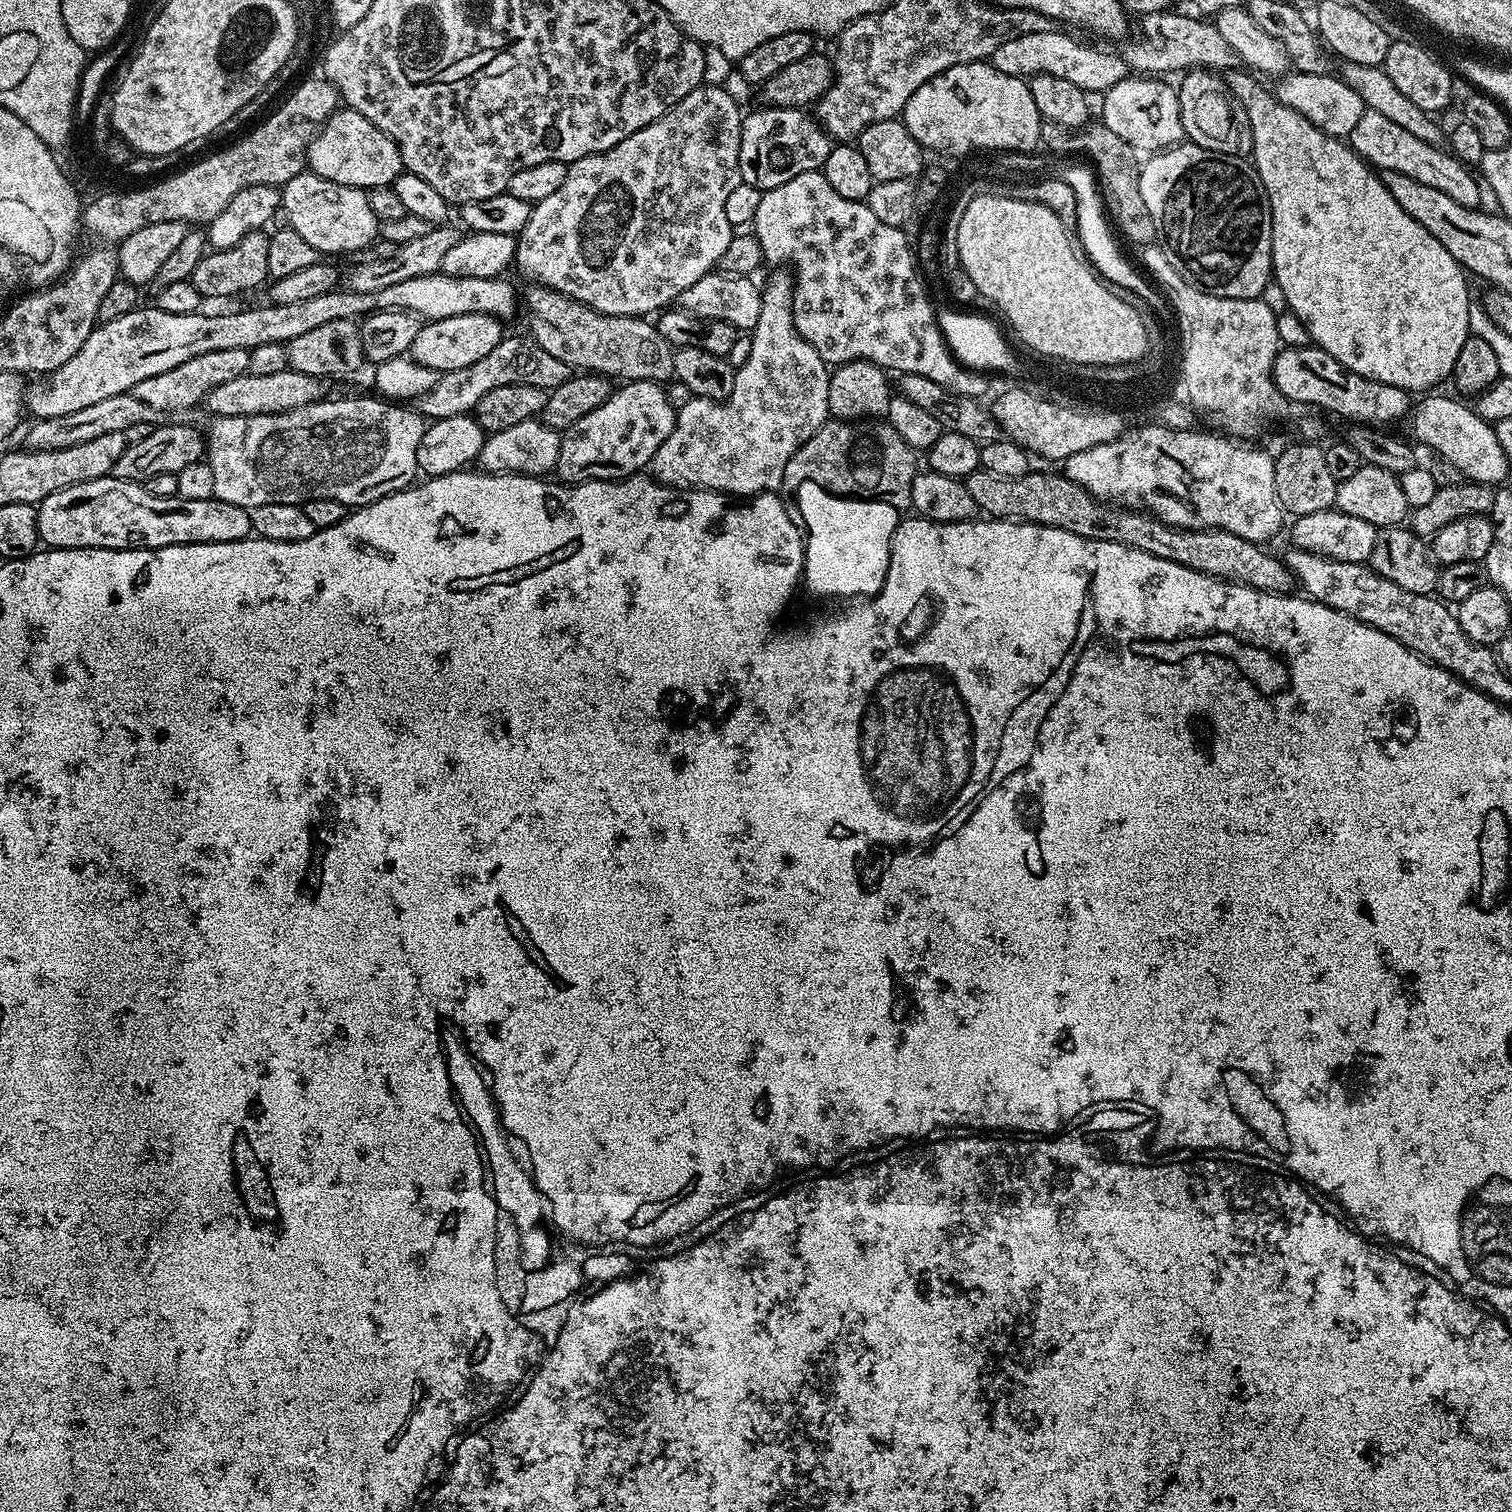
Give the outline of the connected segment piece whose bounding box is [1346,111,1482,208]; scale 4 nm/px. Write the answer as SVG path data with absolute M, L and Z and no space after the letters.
M1365 111L1357 128L1346 137L1346 140L1363 160L1377 169L1407 174L1409 178L1418 178L1418 182L1426 182L1426 186L1434 186L1434 190L1442 190L1442 194L1450 194L1454 202L1462 202L1462 206L1467 208L1481 207L1481 181L1475 175L1472 177L1468 173L1471 171L1451 151L1435 144L1427 144L1422 138L1410 134L1410 130L1402 130L1402 126L1397 124L1389 126L1388 120L1382 114Z

